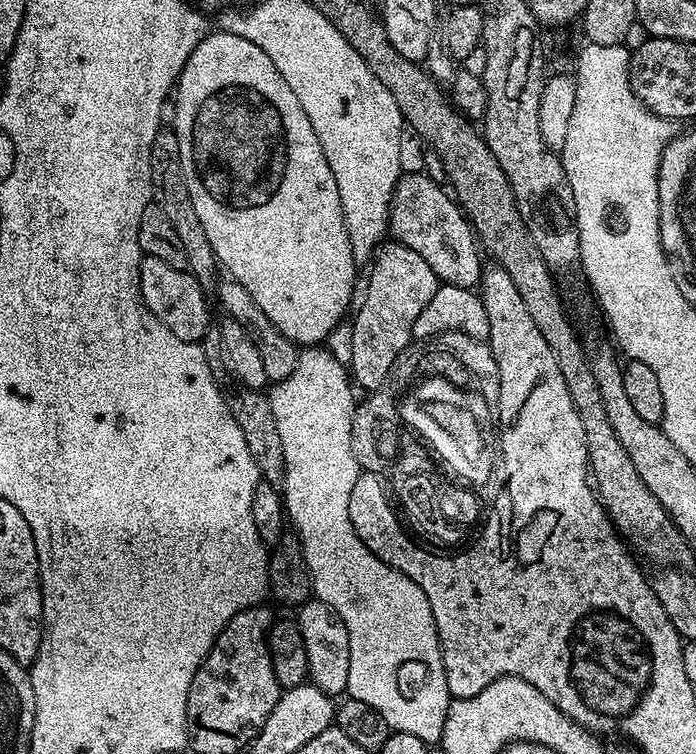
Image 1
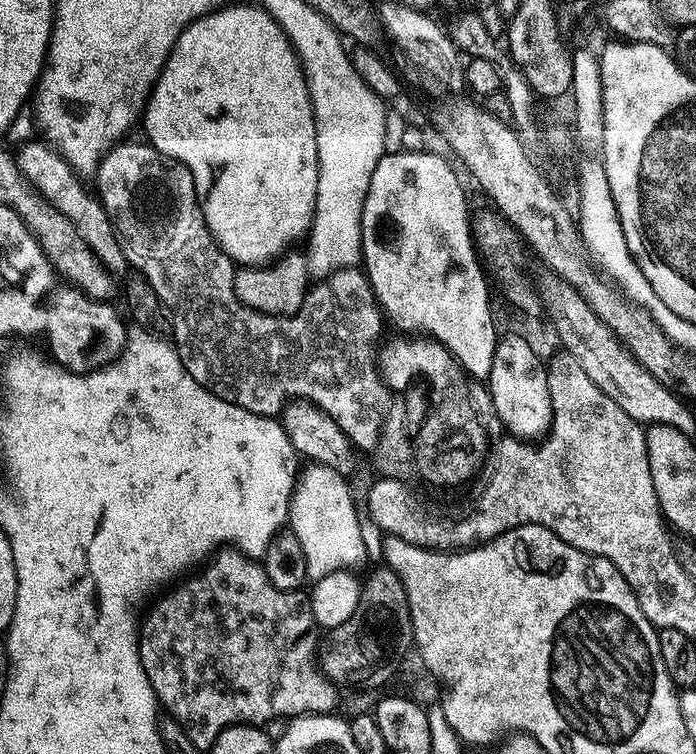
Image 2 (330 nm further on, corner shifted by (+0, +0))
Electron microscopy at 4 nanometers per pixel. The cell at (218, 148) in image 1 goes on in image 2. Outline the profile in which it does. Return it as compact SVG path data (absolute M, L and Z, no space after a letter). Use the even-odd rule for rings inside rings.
M255 3L231 4L198 18L178 38L172 53L168 55L168 61L164 63L164 69L156 79L156 85L152 87L152 92L148 96L148 102L142 113L142 125L144 124L144 132L148 135L145 136L147 143L157 148L161 156L185 164L191 170L196 187L196 199L200 201L200 209L209 230L212 231L216 247L225 252L237 265L268 266L280 260L292 248L290 246L295 240L303 241L312 227L320 173L316 123L310 94L304 81L304 72L300 69L300 59L284 31L278 26L278 22L274 22L274 18L270 18L268 12L256 7Z

